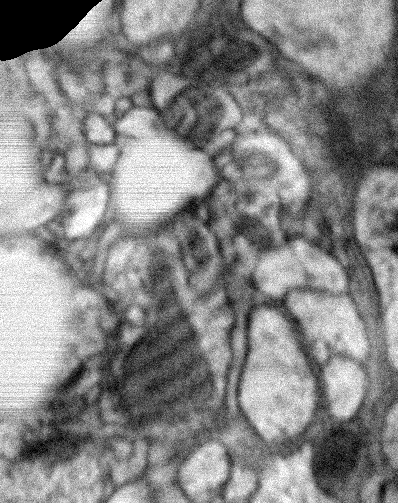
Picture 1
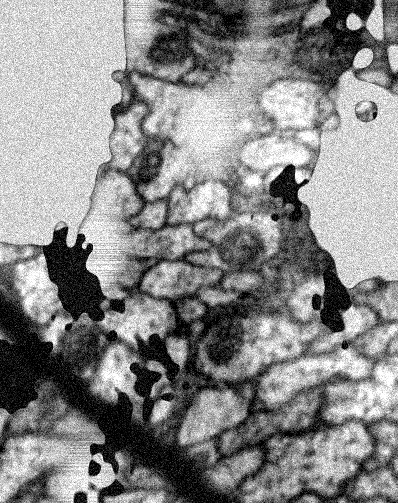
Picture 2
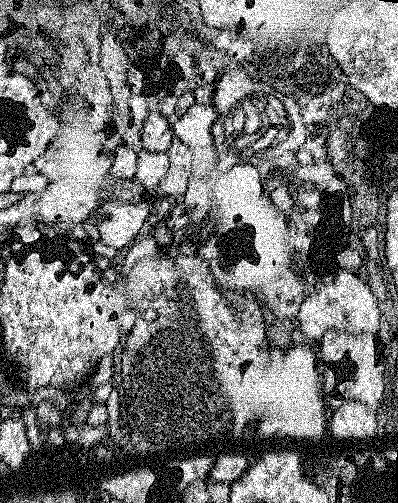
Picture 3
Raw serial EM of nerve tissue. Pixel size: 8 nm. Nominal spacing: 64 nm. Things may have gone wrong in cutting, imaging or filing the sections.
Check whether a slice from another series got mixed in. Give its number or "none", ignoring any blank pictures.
2

